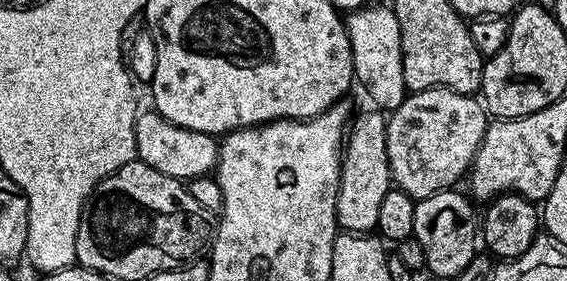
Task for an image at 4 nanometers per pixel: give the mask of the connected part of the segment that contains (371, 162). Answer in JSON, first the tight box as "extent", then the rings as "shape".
{"extent":[336,112,392,234],"shape":[[[373,112],[362,113],[359,117],[357,114],[349,122],[348,132],[344,138],[340,187],[336,199],[336,219],[339,230],[347,233],[373,234],[380,219],[380,202],[392,188],[386,138],[387,118],[381,112]]]}

